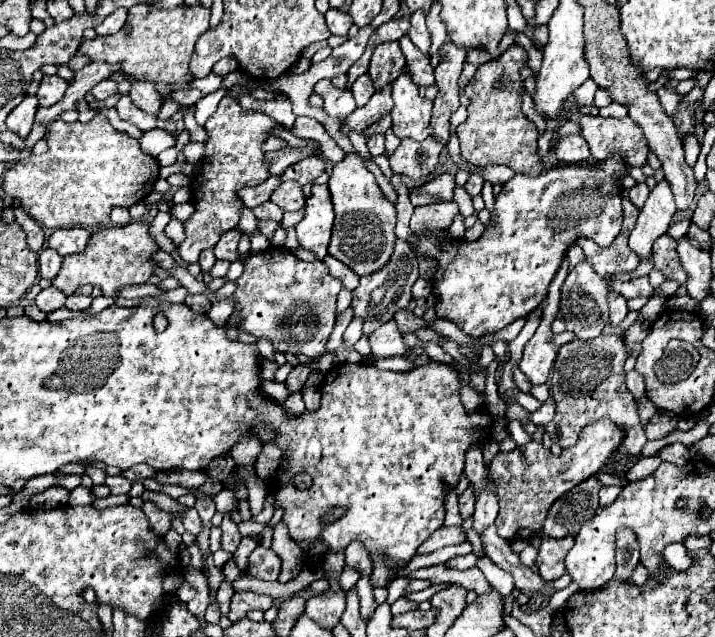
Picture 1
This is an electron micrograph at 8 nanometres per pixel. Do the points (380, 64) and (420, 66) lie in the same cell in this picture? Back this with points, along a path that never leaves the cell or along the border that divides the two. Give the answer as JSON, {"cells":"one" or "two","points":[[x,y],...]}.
{"cells":"two","points":[[399,41],[400,48],[402,49],[402,52],[404,53],[406,59],[406,71]]}

